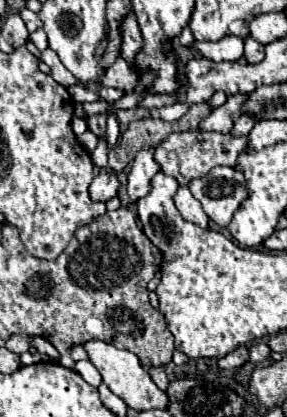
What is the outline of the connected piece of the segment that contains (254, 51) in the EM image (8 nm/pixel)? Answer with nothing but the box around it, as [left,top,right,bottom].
[243,37,265,63]

